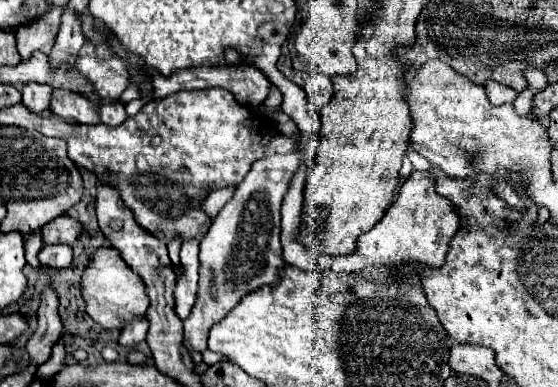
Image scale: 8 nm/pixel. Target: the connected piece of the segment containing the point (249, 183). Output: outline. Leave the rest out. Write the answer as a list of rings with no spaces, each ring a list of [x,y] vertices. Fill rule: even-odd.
[[[295,136],[299,146],[289,154],[273,154],[263,160],[257,160],[251,172],[241,184],[237,184],[233,198],[223,206],[223,210],[213,220],[207,236],[199,244],[199,292],[197,302],[183,322],[185,340],[183,344],[193,350],[207,350],[209,328],[223,320],[239,302],[241,296],[249,292],[273,286],[281,270],[283,248],[281,248],[281,200],[289,188],[289,182],[299,168],[303,154],[303,138]],[[215,288],[215,292],[211,292]]]

